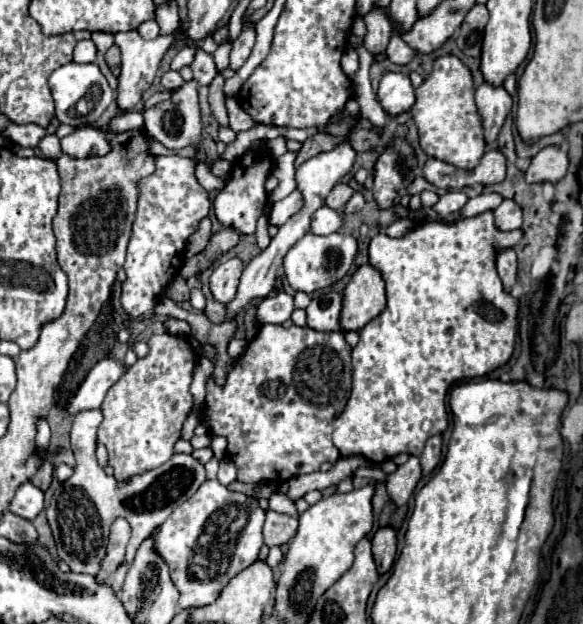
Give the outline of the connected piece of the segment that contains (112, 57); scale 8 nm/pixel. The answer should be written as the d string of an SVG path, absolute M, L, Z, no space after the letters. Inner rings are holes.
M112 45L108 51L106 51L106 63L110 67L110 71L118 77L120 75L120 49L116 45Z

